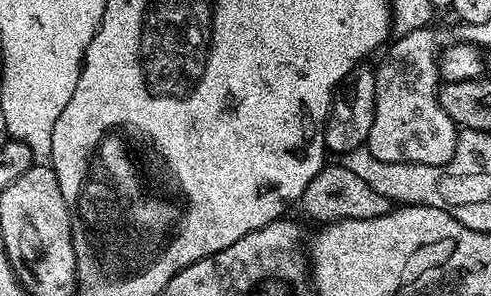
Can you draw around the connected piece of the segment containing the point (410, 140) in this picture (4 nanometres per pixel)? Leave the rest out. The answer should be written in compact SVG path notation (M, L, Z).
M429 30L413 31L407 35L397 36L385 48L386 56L382 64L377 64L374 80L376 81L376 109L372 117L370 136L365 146L370 148L374 157L380 157L382 163L415 163L425 167L442 167L452 157L458 140L459 128L440 109L438 88L440 76L436 70L436 47L430 44Z

